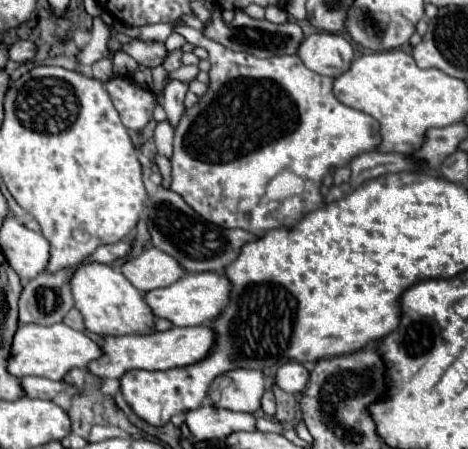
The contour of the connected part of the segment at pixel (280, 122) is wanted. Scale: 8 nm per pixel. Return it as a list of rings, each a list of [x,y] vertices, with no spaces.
[[[175,25],[173,31],[183,35],[187,43],[209,51],[209,89],[181,115],[171,155],[171,189],[209,223],[225,229],[239,227],[257,237],[265,229],[293,227],[307,211],[323,205],[320,187],[331,167],[343,167],[357,153],[373,151],[379,145],[379,123],[371,115],[339,103],[331,91],[333,77],[309,71],[297,55],[259,59],[249,53],[231,51],[187,25]]]

